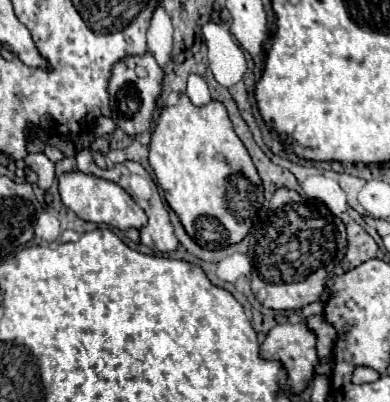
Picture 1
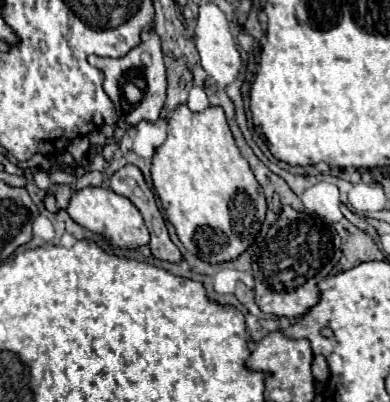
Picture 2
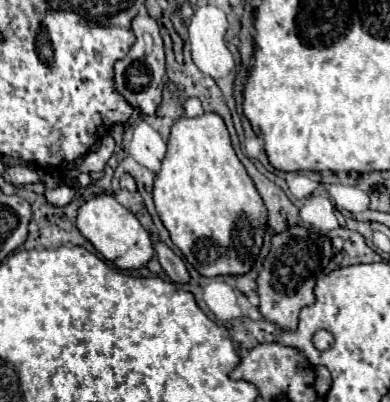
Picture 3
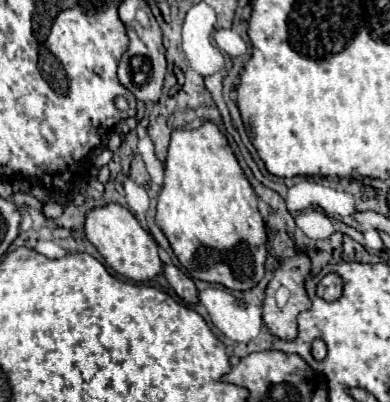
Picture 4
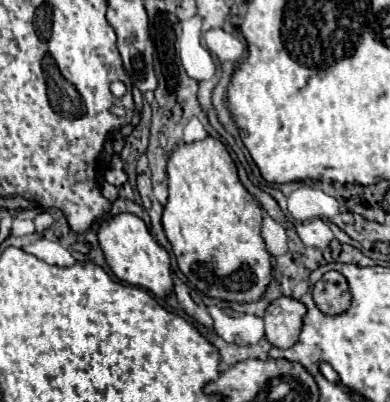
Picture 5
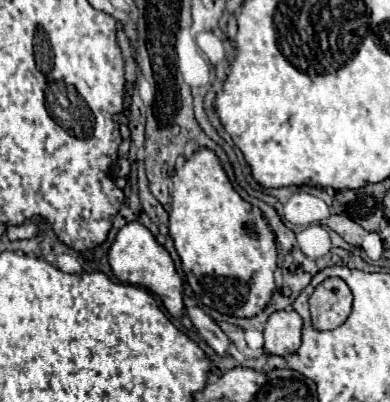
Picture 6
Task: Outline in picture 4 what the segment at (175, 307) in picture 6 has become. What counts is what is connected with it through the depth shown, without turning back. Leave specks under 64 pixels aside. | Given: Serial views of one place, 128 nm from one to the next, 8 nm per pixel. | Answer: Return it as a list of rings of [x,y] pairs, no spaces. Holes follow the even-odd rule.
[[[108,204],[104,208],[90,210],[86,216],[86,236],[96,246],[96,250],[104,256],[106,264],[128,280],[150,282],[158,274],[162,274],[162,260],[158,256],[158,244],[140,226],[136,216],[128,208],[120,204]]]

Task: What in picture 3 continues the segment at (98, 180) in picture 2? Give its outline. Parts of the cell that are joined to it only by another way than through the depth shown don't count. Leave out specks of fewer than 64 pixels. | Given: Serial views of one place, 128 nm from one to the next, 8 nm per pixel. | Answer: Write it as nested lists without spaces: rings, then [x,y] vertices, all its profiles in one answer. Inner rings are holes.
[[[58,186],[58,188],[48,188],[46,192],[44,192],[44,198],[48,200],[48,204],[52,204],[52,206],[66,206],[66,204],[70,204],[70,200],[74,198],[74,194],[76,194],[76,190],[72,190],[70,186]]]

